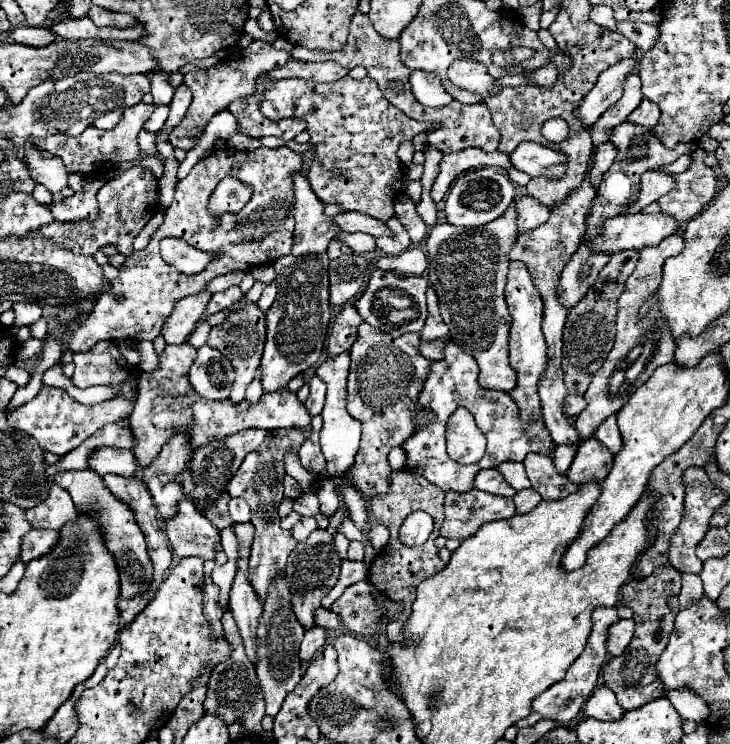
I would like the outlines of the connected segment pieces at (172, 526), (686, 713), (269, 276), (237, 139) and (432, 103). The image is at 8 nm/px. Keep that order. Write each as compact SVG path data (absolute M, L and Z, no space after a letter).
M189 497L181 499L179 513L167 523L167 537L173 553L179 557L197 555L203 559L215 559L215 553L221 547L219 529L205 519L203 513L195 511Z
M669 691L667 697L683 719L691 719L695 723L705 721L707 707L705 707L705 701L699 699L697 695L693 695L689 691Z
M269 263L255 267L255 269L253 269L253 275L255 275L257 281L263 281L263 283L269 283L269 281L275 279L275 271L273 271L273 267L271 267Z
M237 133L229 138L226 145L229 149L235 150L251 150L262 146L260 139L251 138L242 133Z
M411 71L411 87L413 87L413 95L415 99L425 105L425 107L443 107L447 103L451 103L451 95L441 87L441 81L427 71Z

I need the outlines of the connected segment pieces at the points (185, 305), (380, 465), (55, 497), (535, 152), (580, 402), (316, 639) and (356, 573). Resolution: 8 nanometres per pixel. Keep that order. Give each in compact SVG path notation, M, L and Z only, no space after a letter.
M207 291L181 299L181 303L177 303L173 315L165 321L165 327L161 331L165 341L167 343L185 343L189 339L189 335L193 333L195 325L201 321L209 299L211 299L211 293L207 293Z
M361 323L357 339L351 347L351 371L347 381L347 411L351 417L363 423L361 447L355 457L353 467L343 475L353 487L367 499L375 495L385 495L389 491L391 465L387 455L393 447L403 445L413 437L419 427L435 419L431 411L417 409L417 399L423 383L429 375L429 361L419 351L421 335L405 333L401 337L391 337L369 323Z
M51 485L49 495L35 507L25 511L33 529L61 529L63 523L77 515L71 495L59 485Z
M521 143L521 147L517 147L509 157L515 169L525 171L531 177L561 179L567 171L567 155L539 143Z
M567 395L565 397L565 415L569 417L575 417L583 411L585 407L585 399L583 397L577 397L577 395Z
M315 627L313 631L305 631L303 643L299 647L299 659L301 661L311 661L313 655L323 647L325 643L325 629Z
M349 559L343 561L343 563L341 563L339 581L337 581L337 585L329 591L329 595L325 595L323 607L329 609L329 607L333 605L333 601L339 599L339 595L341 595L349 585L353 585L353 583L365 579L365 577L367 577L367 565L365 565L363 561L349 561Z

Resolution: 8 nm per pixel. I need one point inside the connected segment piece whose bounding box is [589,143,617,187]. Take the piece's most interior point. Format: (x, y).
(604, 156)

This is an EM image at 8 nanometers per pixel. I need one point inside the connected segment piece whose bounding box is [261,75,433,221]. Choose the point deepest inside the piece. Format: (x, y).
(355, 132)

